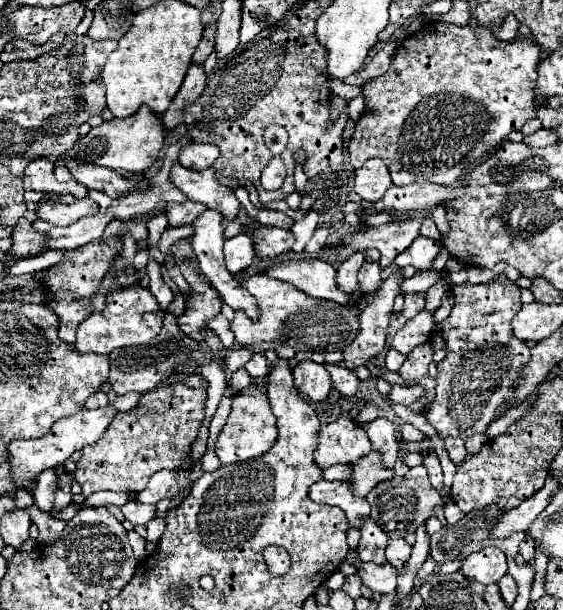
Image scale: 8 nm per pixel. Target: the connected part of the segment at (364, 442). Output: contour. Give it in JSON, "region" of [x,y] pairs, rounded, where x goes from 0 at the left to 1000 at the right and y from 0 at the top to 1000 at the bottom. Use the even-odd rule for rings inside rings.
{"region":[[[599,685],[588,695],[570,698],[560,757],[570,767],[591,761],[631,761],[663,738],[648,702],[627,689]]]}

